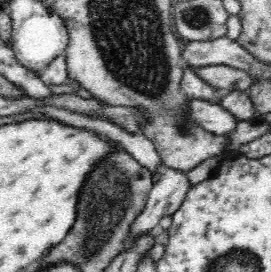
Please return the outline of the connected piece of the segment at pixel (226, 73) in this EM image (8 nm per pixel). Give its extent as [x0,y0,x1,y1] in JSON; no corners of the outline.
[193,65,253,91]

